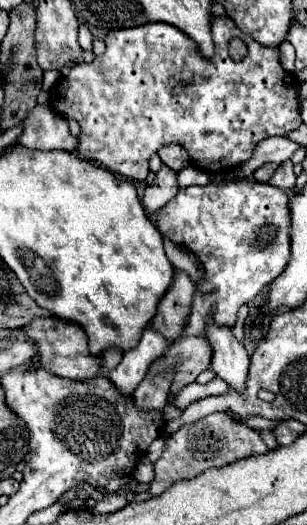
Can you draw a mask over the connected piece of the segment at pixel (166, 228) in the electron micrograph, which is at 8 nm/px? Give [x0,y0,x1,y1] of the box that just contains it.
[156,181,290,335]

